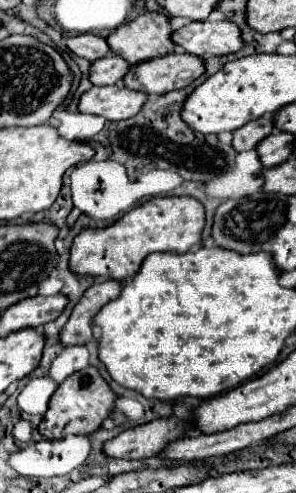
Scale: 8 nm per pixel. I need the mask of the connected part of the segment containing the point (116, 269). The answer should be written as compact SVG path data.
M156 196L146 200L144 204L132 208L130 212L126 212L120 220L116 220L114 224L106 226L106 228L84 228L72 242L70 248L70 260L68 266L74 274L80 276L108 276L116 282L122 280L130 280L130 276L134 276L144 260L144 256L152 254L152 252L178 252L184 254L190 250L190 246L198 244L202 238L202 228L204 228L204 208L196 198L188 198L188 196Z

